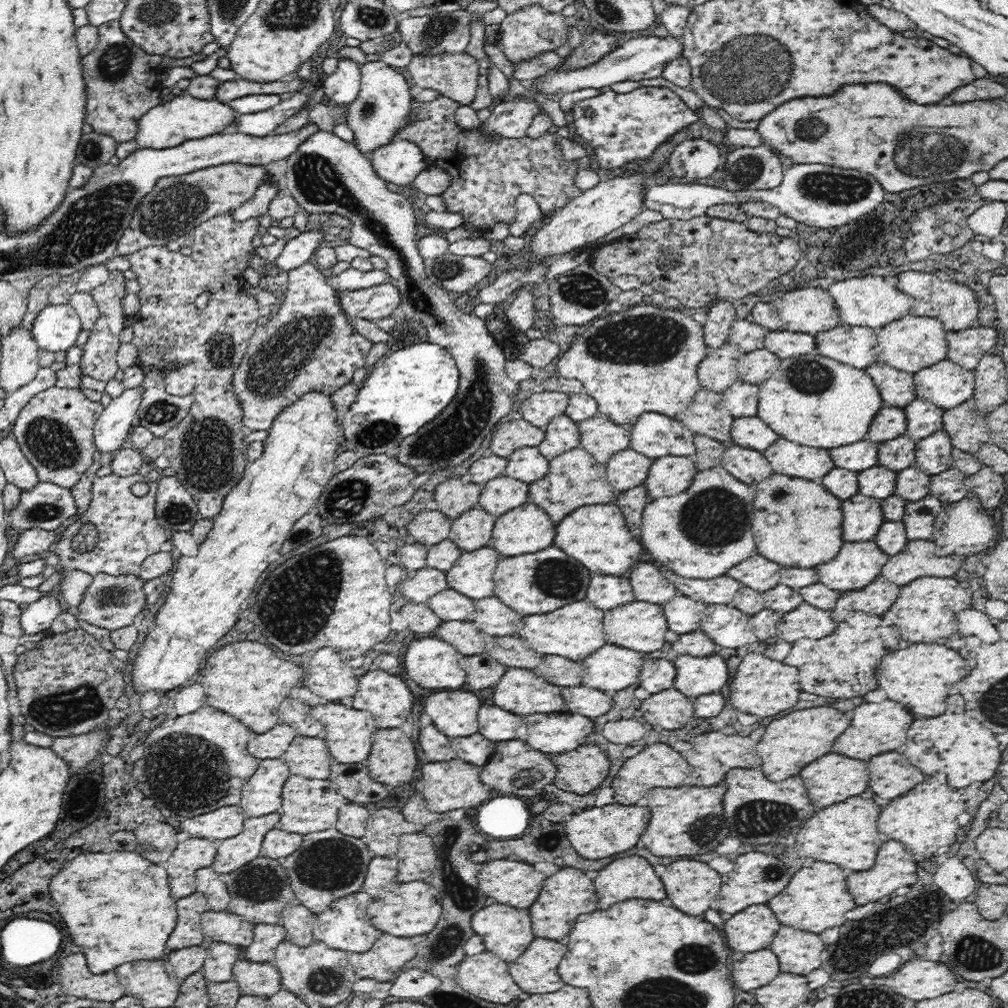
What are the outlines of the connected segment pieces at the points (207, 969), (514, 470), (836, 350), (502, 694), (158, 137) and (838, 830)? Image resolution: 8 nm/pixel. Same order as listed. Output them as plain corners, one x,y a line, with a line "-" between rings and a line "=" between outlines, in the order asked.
212,941
207,949
207,957
204,961
203,975
208,981
215,983
233,980
233,966
238,960
238,947
225,942
=
538,447
518,448
507,459
505,475
528,485
549,472
549,460
542,456
=
843,323
829,331
815,334
818,353
852,368
866,369
879,360
877,330
868,327
849,327
=
509,667
494,687
492,702
520,716
564,710
560,688
536,674
534,669
=
185,95
170,96
162,104
158,104
146,111
138,119
135,141
140,149
163,149
173,147
190,139
199,139
208,135
222,134
228,124
234,122
236,111
226,103
212,98
204,100
=
854,796
850,800
824,808
822,812
806,820
806,826
802,826
802,830
796,834
796,852
802,858
834,862
840,868
850,868
856,872
872,868
878,848
886,840
886,836
882,836
876,828
880,810
882,808
874,804
874,800
866,800
860,796

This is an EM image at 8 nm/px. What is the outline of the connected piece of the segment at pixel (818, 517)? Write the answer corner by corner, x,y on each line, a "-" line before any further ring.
774,473
754,488
760,490
755,492
754,520
751,528
758,554
782,567
816,568
830,562
840,552
845,541
842,532
842,500
828,492
820,481

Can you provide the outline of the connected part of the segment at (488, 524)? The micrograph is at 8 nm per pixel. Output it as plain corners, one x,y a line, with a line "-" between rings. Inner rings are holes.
471,508
452,520
449,539
464,552
490,546
493,526
497,517
482,508

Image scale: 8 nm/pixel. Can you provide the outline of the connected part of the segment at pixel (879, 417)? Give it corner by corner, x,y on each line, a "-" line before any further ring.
883,406
874,417
866,438
875,443
883,443
906,434
905,410
898,407

